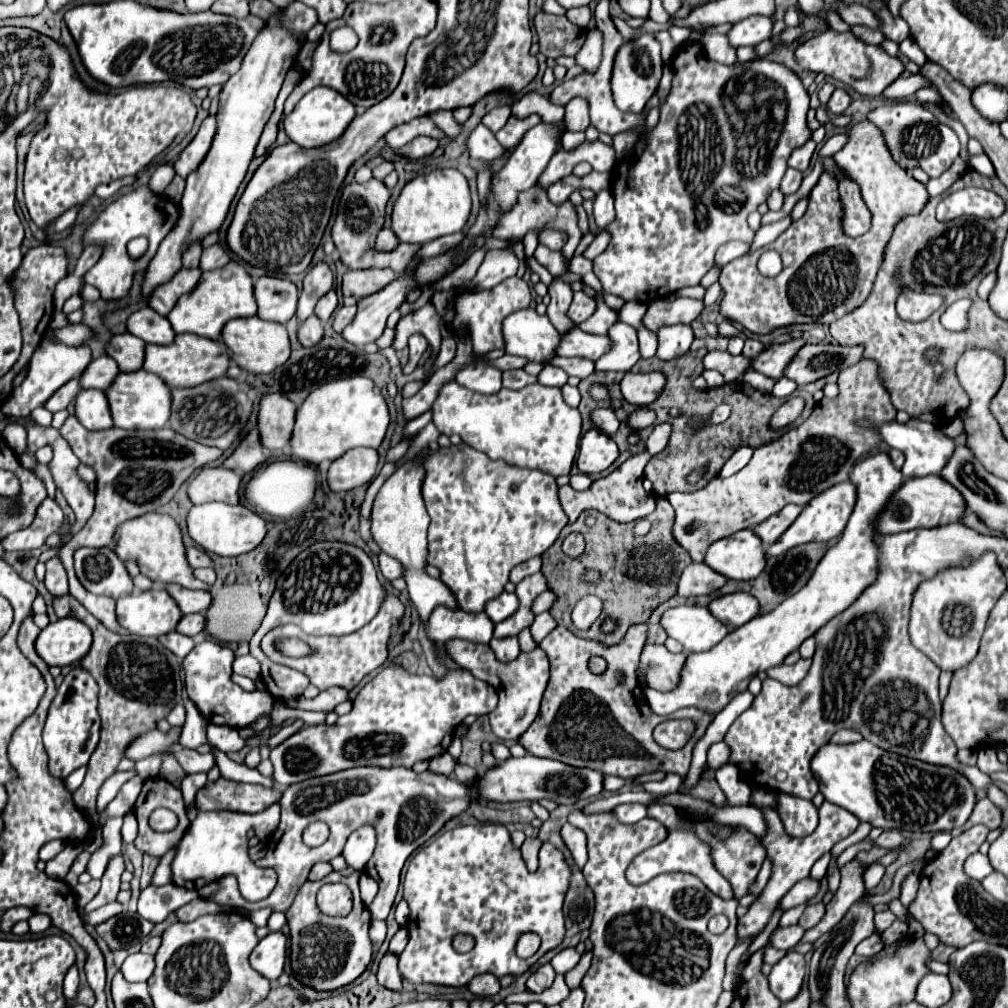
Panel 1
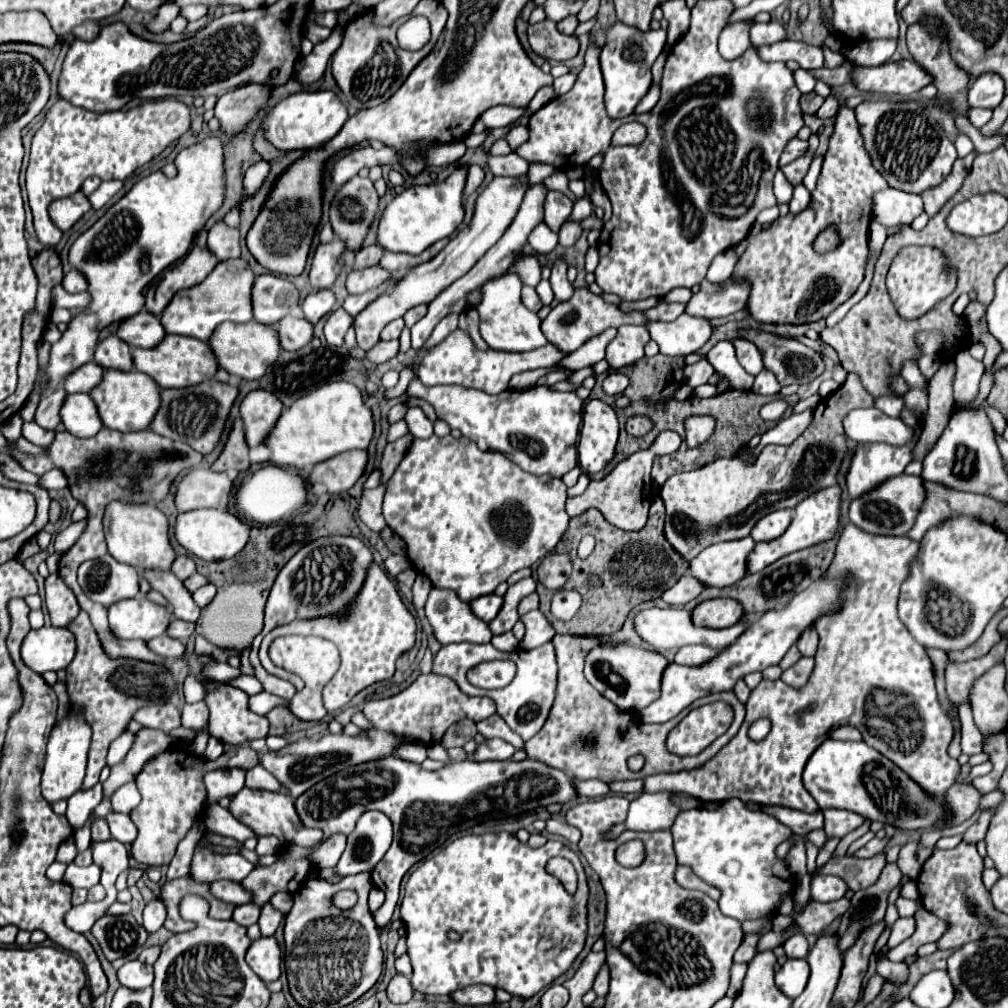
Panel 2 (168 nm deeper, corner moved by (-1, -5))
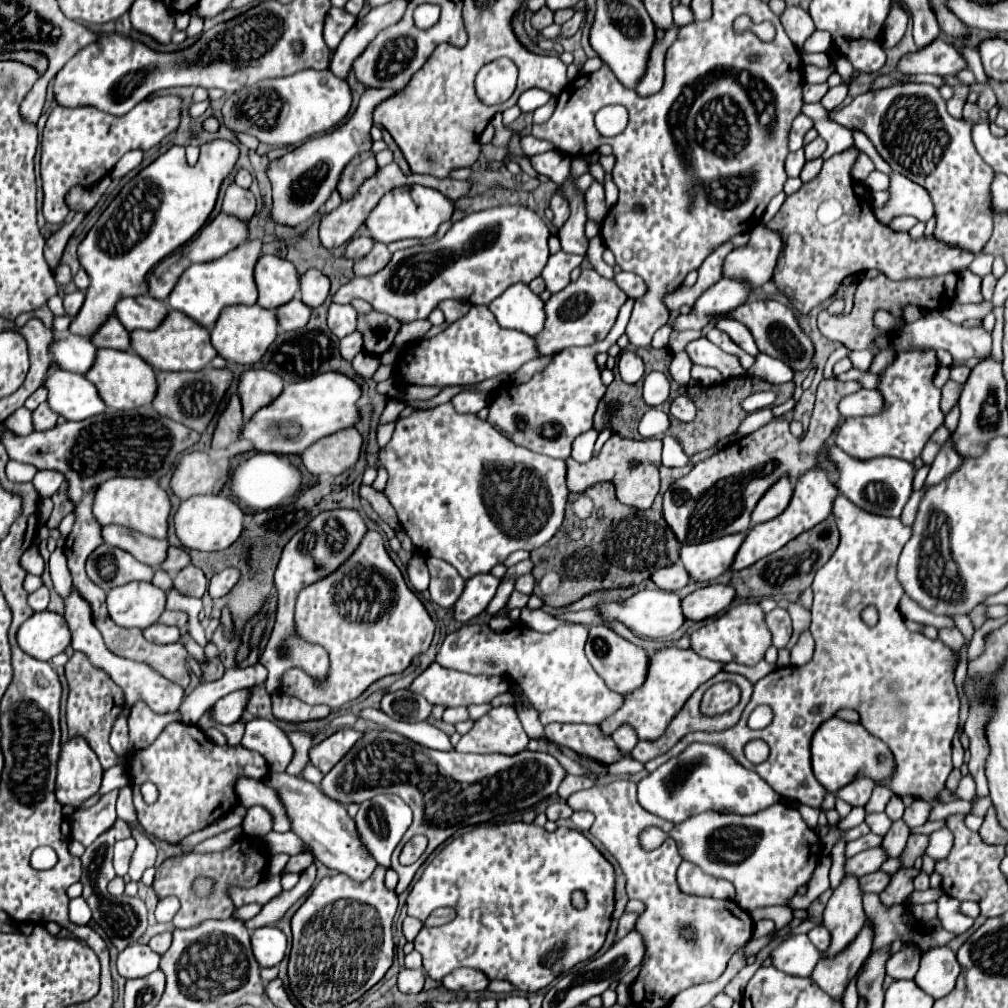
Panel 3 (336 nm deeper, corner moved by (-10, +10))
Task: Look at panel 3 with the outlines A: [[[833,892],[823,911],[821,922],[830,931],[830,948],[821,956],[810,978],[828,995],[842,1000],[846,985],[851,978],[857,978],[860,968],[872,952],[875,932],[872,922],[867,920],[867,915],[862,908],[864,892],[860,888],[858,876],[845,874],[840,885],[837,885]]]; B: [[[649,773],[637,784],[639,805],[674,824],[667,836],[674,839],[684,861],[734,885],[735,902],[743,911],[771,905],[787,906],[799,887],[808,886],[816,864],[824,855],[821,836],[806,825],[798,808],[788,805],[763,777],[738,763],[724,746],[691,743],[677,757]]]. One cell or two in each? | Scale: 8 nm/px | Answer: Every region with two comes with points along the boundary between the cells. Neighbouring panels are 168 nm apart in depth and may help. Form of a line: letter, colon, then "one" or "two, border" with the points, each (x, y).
A: two, border (867, 920), (857, 935), (840, 952), (833, 956), (822, 956)
B: two, border (783, 801), (781, 800), (750, 814), (721, 813), (705, 810), (674, 824)

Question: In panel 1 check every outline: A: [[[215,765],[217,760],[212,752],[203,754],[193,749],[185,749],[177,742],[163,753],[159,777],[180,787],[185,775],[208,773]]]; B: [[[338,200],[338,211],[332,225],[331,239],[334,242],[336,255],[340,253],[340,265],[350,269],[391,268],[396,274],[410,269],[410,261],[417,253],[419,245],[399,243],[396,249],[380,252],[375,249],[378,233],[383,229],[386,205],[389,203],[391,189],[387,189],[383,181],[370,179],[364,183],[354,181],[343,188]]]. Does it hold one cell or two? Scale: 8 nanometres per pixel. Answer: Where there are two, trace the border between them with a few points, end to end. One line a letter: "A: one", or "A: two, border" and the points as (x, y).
A: two, border (168, 751), (177, 762), (187, 773)
B: one

